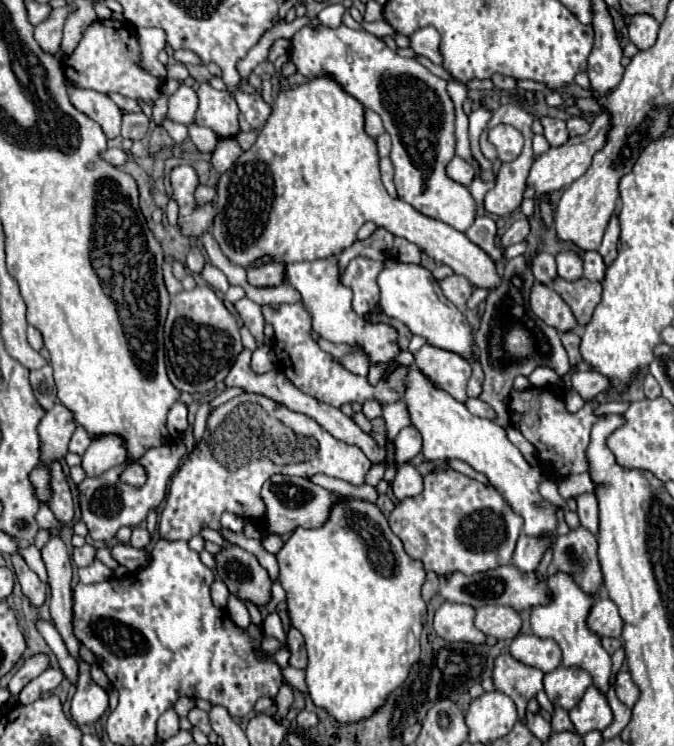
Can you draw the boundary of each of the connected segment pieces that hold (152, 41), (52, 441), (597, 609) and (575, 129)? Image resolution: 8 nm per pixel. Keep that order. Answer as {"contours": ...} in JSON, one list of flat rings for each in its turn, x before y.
{"contours":[[[139,28,137,36,139,36,139,48,141,48,139,66,147,74,151,74,159,82,163,82,163,78,167,78,167,70,157,60,157,54,165,48,165,32,161,32,159,28]],[[57,402,41,420,39,436,43,442,41,460,47,464,55,458,63,458,67,454,67,444,77,428,77,420,69,408]],[[599,596,597,602,591,606,587,626,601,638,621,638,621,618,617,606,607,596]],[[573,116,567,120,567,130,569,130,569,136,585,134,585,132,589,132,589,122,583,116]]]}

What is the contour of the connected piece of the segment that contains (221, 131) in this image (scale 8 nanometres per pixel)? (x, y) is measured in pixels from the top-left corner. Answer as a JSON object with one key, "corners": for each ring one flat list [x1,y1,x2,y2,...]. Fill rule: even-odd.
{"corners":[[201,84,199,116,197,116,199,126,207,126,217,136,229,138,239,132,237,116,239,116,239,108,235,104,235,98,229,92,219,92,209,84]]}

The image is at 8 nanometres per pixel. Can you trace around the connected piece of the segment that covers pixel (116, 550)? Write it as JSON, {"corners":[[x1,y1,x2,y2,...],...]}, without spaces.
{"corners":[[115,544,115,546,111,548,111,554,113,554,113,558,115,558,121,566,125,566,125,568,131,570,131,572,139,572,139,570,143,570,143,568,151,562,149,550,135,548,135,546,131,546,131,544]]}

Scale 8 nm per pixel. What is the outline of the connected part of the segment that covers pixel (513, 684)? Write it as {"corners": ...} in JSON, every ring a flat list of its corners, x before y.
{"corners":[[501,654,495,658,493,684,499,692,505,692,507,696,513,698,521,722,525,722,523,716,527,700,531,700,543,688,543,672,521,664,511,654]]}

